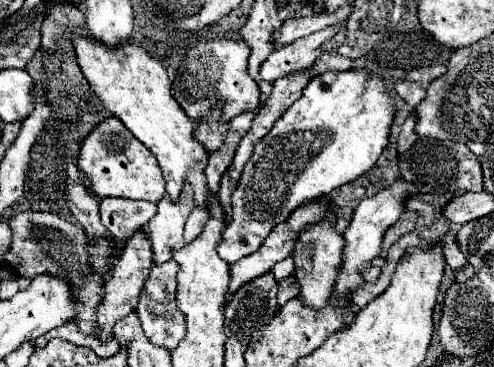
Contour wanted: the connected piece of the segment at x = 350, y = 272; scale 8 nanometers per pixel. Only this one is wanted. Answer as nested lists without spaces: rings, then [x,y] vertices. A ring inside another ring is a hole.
[[[398,180],[396,184],[392,184],[390,188],[378,192],[376,196],[372,198],[366,198],[358,204],[354,216],[352,216],[352,222],[350,226],[346,228],[344,232],[344,240],[346,240],[346,246],[344,246],[344,252],[342,252],[342,268],[338,270],[338,276],[336,276],[336,282],[332,286],[332,298],[336,302],[336,308],[344,310],[344,316],[346,316],[346,322],[342,328],[350,328],[354,318],[356,318],[356,304],[354,304],[354,298],[352,298],[352,290],[362,286],[364,284],[364,276],[362,276],[362,270],[364,268],[370,268],[372,266],[372,260],[380,256],[380,250],[382,250],[382,238],[386,234],[386,230],[400,218],[400,214],[404,212],[402,210],[402,202],[404,202],[404,196],[412,196],[416,194],[418,190],[414,186],[408,186],[408,182],[404,180]]]

